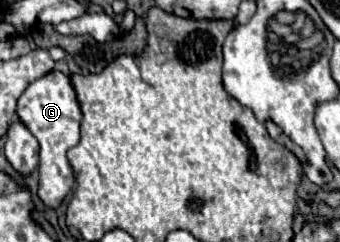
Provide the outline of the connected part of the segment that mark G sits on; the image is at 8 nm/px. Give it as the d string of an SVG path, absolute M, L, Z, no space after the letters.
M53 70L43 78L35 80L27 86L27 90L17 100L17 116L19 122L25 124L25 128L39 140L39 190L37 196L43 204L49 208L59 208L63 198L73 192L75 176L71 170L71 164L67 160L69 146L75 146L79 142L79 122L81 122L81 110L75 98L75 90L69 82L69 76Z

